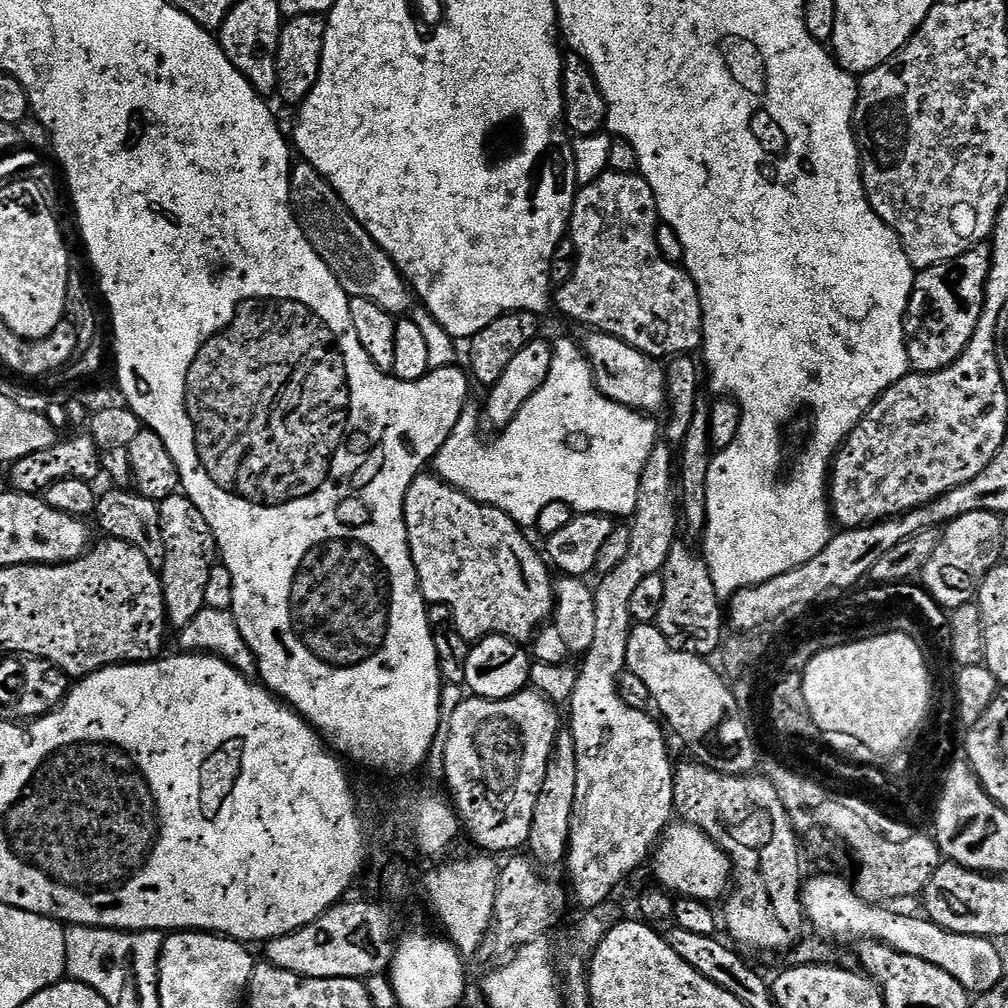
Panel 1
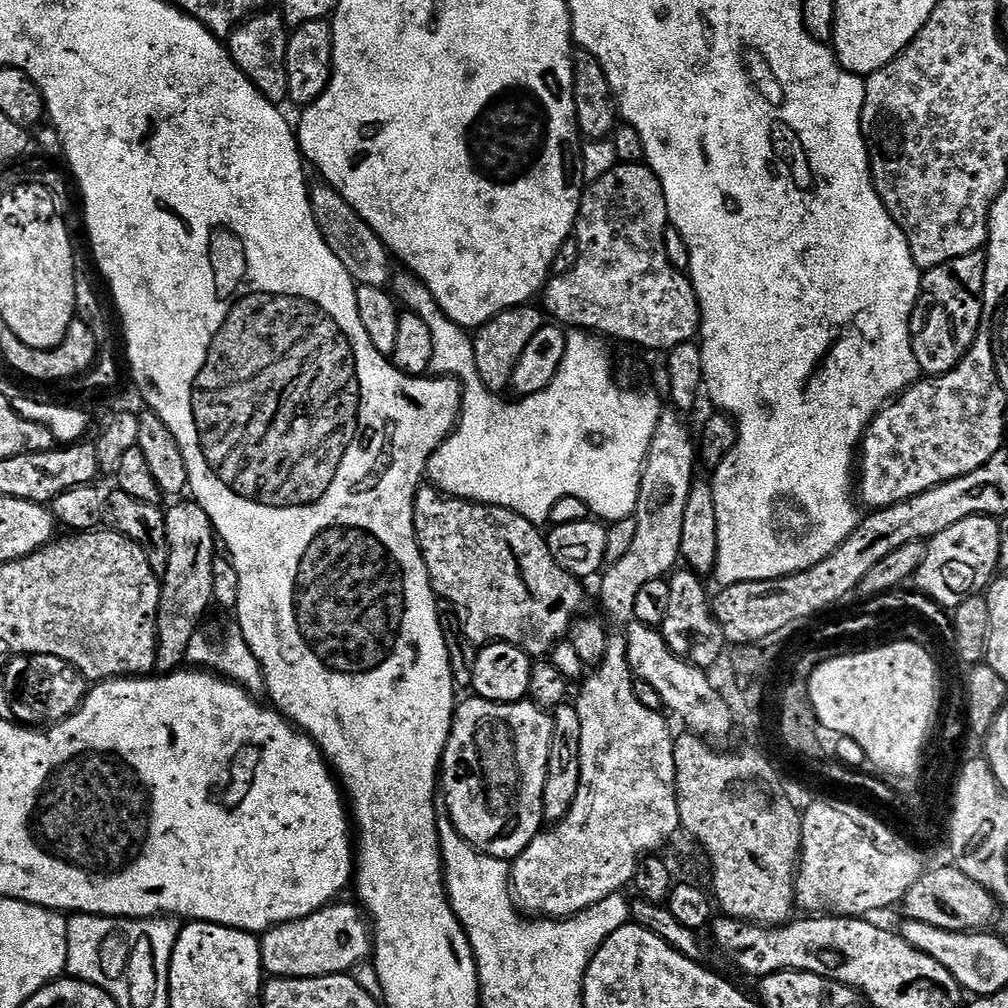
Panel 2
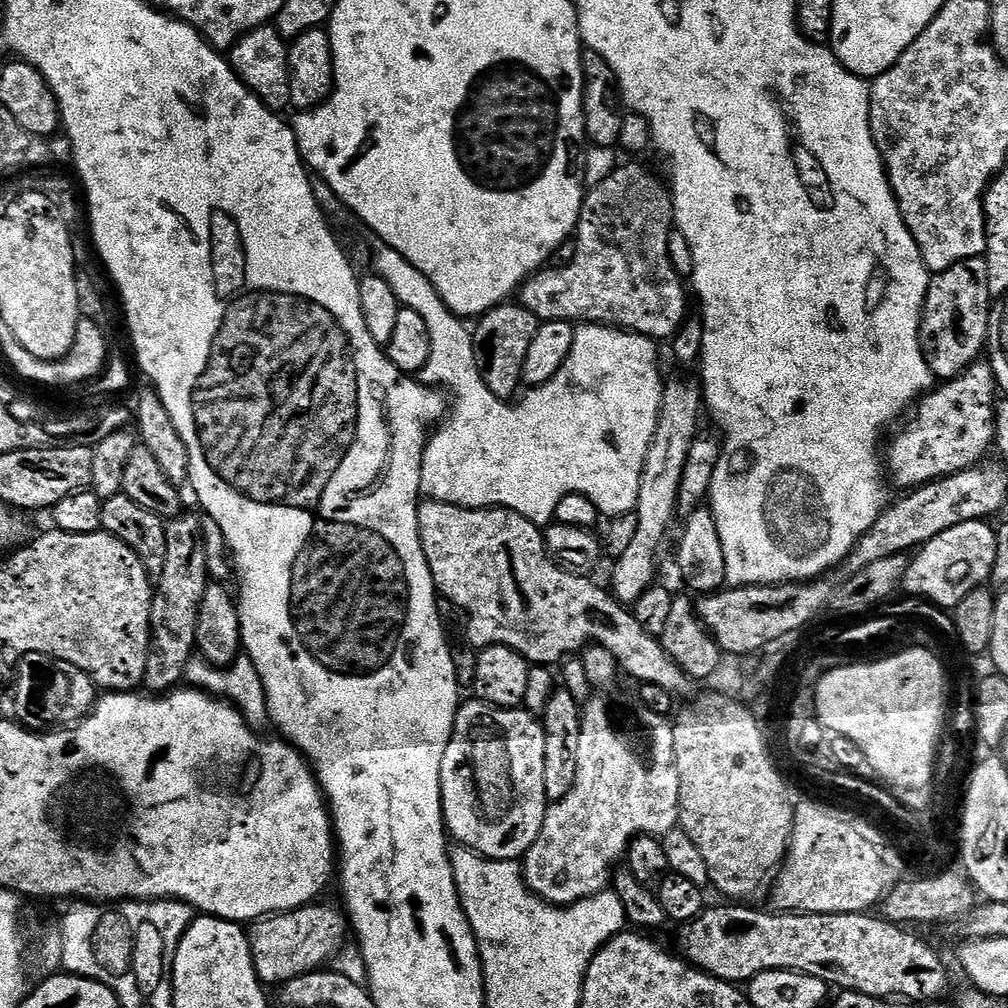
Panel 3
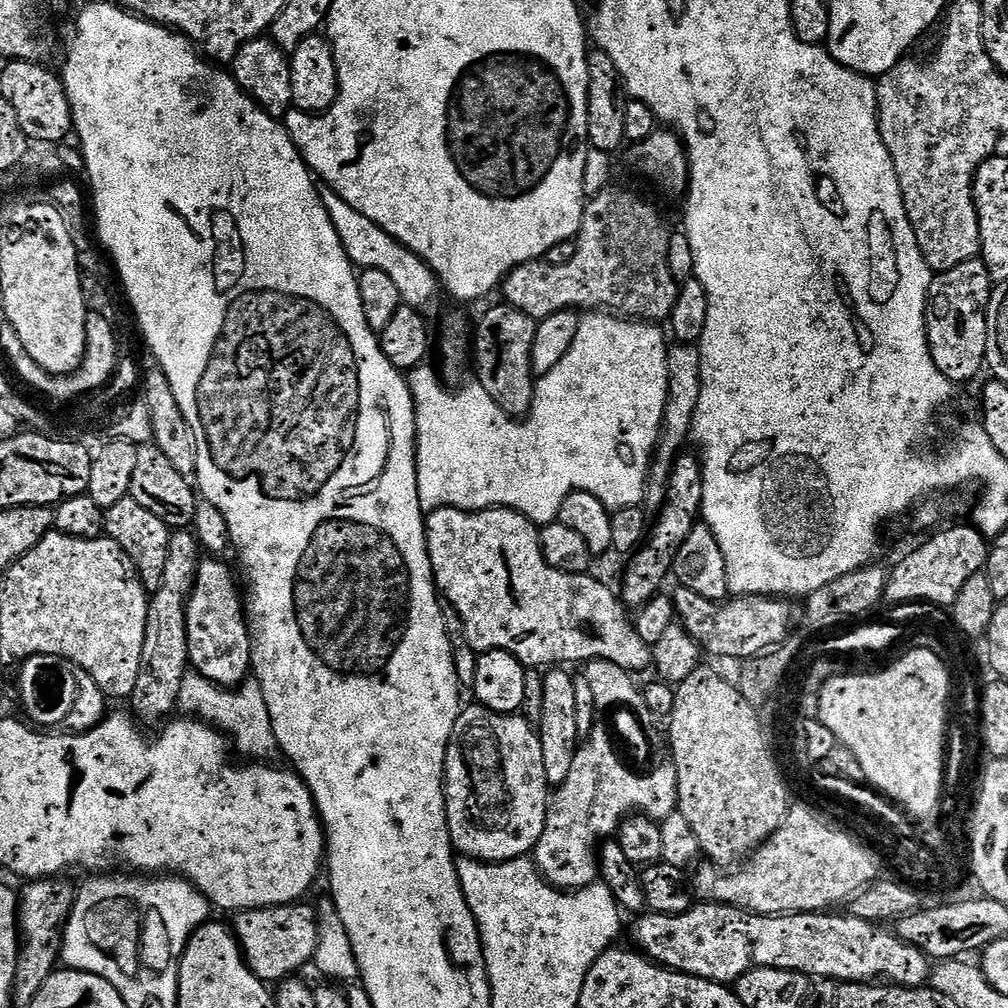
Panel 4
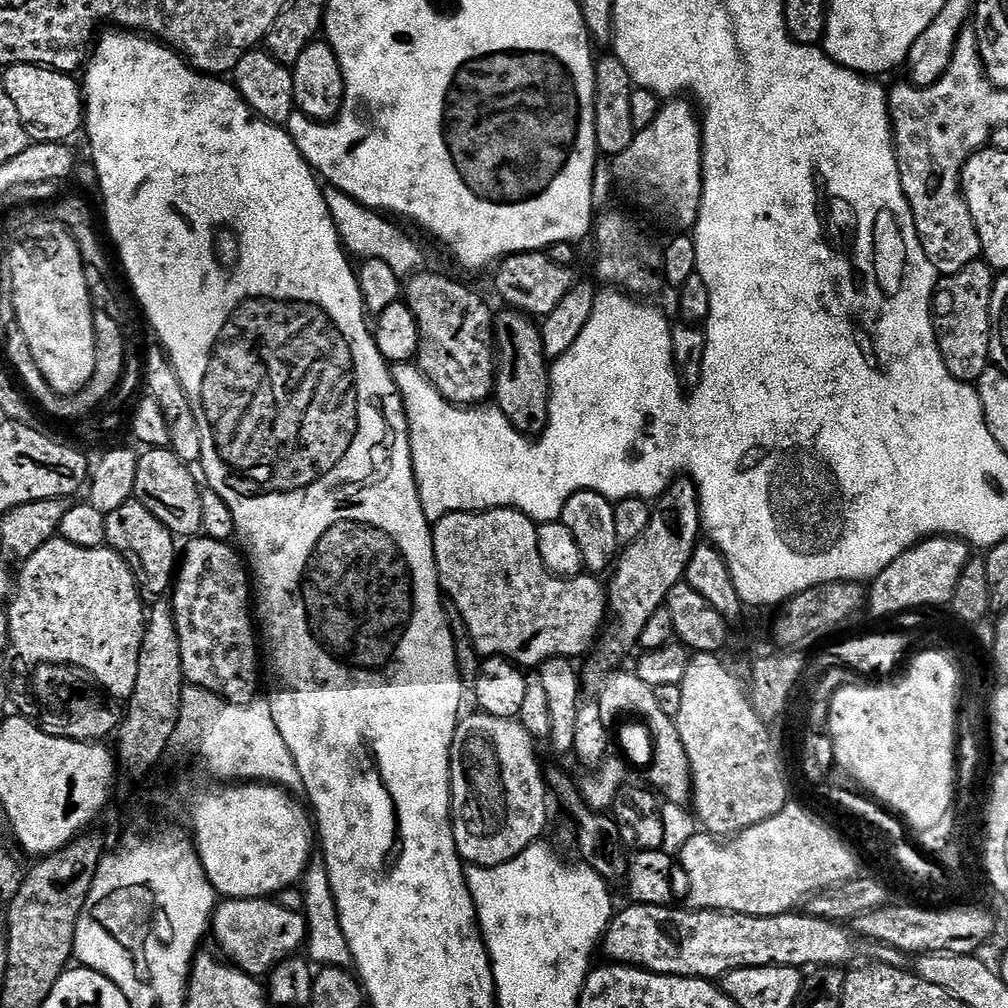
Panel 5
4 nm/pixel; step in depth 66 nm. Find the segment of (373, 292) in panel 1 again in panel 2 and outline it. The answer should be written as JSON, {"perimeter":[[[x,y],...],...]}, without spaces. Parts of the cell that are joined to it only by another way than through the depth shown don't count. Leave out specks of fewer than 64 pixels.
{"perimeter":[[[327,182],[319,183],[313,183],[310,188],[312,209],[330,250],[334,250],[338,262],[342,262],[342,266],[346,266],[346,270],[357,285],[385,287],[389,283],[388,260],[390,261],[390,253],[388,249],[378,238],[376,231],[348,205],[346,198],[342,198],[342,194],[337,188]]]}

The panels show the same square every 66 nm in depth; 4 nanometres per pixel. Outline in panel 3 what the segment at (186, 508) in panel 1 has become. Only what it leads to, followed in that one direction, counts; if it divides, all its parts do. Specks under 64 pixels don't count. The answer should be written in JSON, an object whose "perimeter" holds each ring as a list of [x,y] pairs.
{"perimeter":[[[187,514],[171,517],[166,524],[166,566],[155,581],[152,593],[152,641],[143,682],[149,693],[167,694],[183,681],[186,662],[197,651],[198,614],[209,583],[201,517]]]}

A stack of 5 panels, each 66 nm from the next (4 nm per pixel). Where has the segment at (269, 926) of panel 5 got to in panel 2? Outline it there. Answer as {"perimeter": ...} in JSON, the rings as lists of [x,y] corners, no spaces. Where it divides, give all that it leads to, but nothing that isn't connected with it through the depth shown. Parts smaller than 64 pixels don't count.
{"perimeter":[[[333,902],[326,908],[320,908],[306,918],[298,918],[294,922],[286,922],[268,929],[259,937],[260,953],[265,973],[269,977],[281,976],[290,978],[314,978],[315,976],[339,976],[351,973],[357,964],[363,964],[373,955],[374,941],[372,930],[365,913],[355,903],[340,904]]]}

